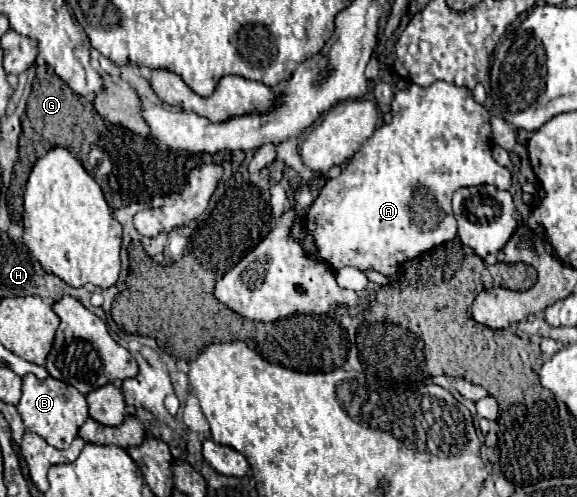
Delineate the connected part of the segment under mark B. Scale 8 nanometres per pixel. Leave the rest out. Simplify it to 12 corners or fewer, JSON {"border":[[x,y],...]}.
{"border":[[22,378],[18,412],[30,432],[68,448],[88,418],[62,380]]}

